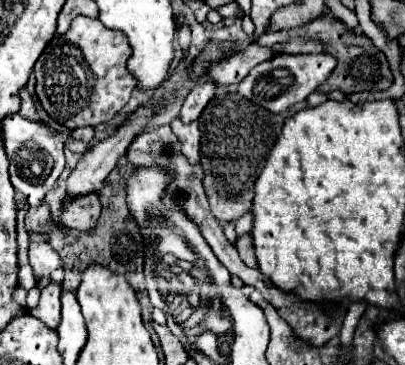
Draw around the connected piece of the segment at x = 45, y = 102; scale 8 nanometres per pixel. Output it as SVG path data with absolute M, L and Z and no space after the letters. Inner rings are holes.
M77 16L71 28L63 36L55 36L35 62L37 98L45 112L69 130L109 122L137 86L137 78L127 68L129 58L131 46L125 34L105 28L99 18Z

